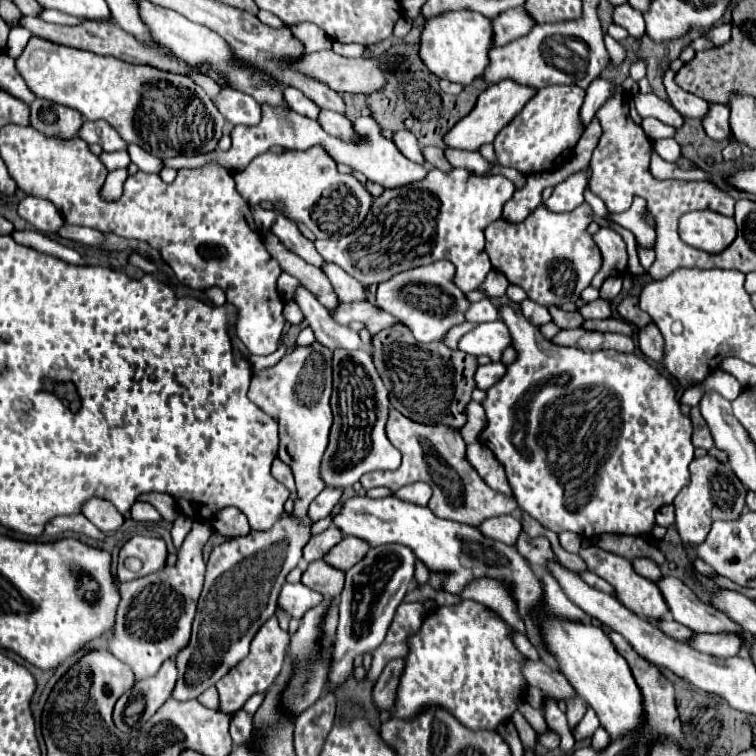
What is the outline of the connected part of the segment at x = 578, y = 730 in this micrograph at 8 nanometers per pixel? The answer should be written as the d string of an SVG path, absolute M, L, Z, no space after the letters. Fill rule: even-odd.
M588 706L581 723L575 727L572 733L576 741L591 738L597 727L599 727L599 719L597 719L595 711Z

